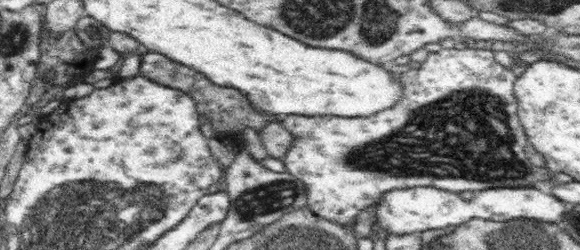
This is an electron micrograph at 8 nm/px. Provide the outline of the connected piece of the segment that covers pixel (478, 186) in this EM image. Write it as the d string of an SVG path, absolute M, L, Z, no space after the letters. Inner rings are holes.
M442 48L438 52L429 52L425 60L419 64L412 65L408 71L401 73L399 81L405 84L405 97L401 101L397 100L397 105L393 104L393 109L384 109L385 113L377 112L377 117L325 117L325 116L298 116L288 115L281 117L281 123L287 131L295 136L295 141L291 144L287 155L284 157L284 164L288 172L301 180L306 185L307 207L317 216L325 217L327 220L334 220L334 223L341 224L342 227L352 227L359 211L365 211L369 205L373 205L382 193L387 193L396 189L409 189L412 187L436 187L453 193L462 191L475 191L482 193L484 190L495 189L495 187L533 187L535 183L539 185L555 185L559 183L545 183L553 181L553 172L548 167L537 167L529 165L528 155L525 147L529 144L527 136L521 126L520 117L517 116L517 98L513 93L513 85L516 84L516 76L512 71L505 68L495 60L494 51L479 48ZM445 137L453 137L453 143L439 143L445 141Z

